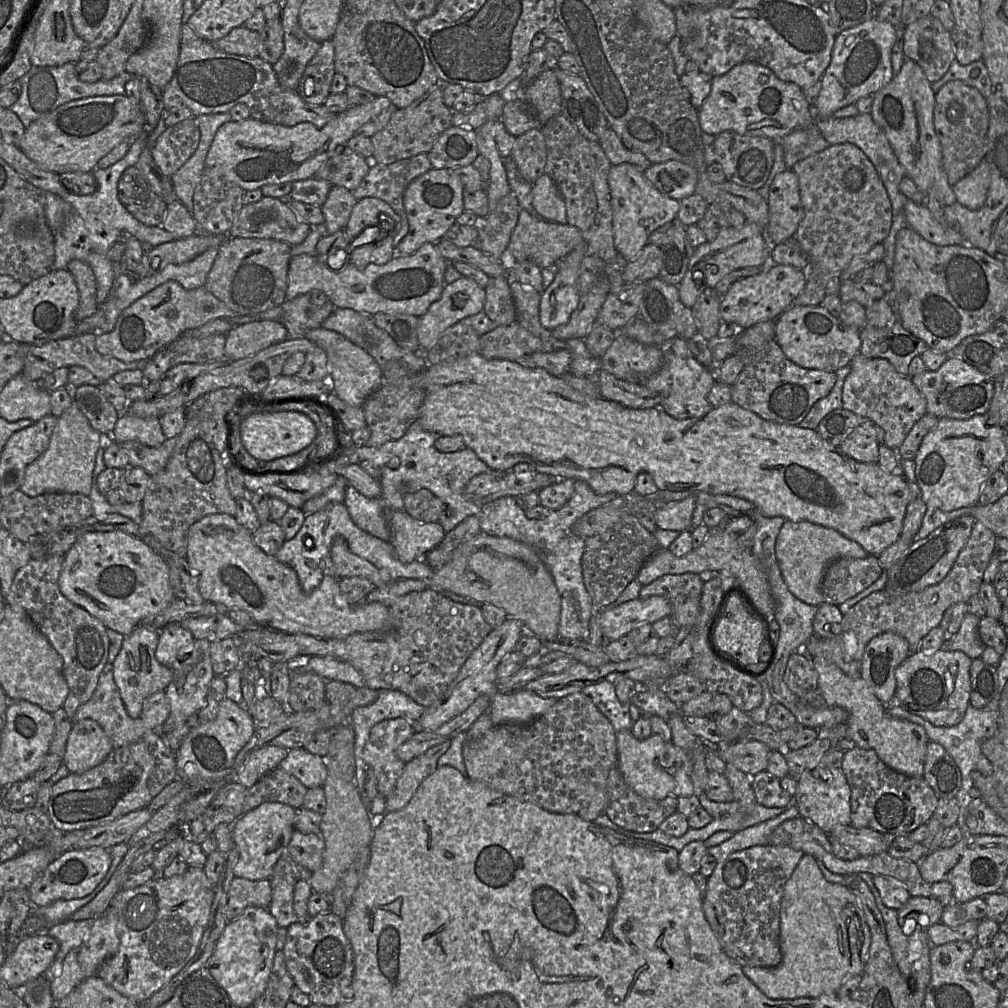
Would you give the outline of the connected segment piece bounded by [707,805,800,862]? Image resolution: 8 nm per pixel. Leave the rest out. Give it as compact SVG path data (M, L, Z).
M794 805L776 817L735 832L730 839L710 847L707 855L713 856L719 862L736 851L758 845L769 845L771 833L784 821L798 816L800 816L798 808Z

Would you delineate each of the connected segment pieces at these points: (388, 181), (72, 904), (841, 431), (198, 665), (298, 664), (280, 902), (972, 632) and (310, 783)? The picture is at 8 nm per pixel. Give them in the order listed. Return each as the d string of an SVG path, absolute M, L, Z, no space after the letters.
M425 153L399 160L388 165L375 164L370 162L370 169L363 178L360 185L352 191L354 198L358 201L366 197L378 198L389 204L389 206L401 218L401 228L393 240L394 248L406 236L408 232L408 220L403 206L403 196L407 186L416 178L432 168L428 155Z
M106 877L103 882L89 895L71 900L57 900L44 907L34 907L33 912L43 918L48 925L55 925L69 920L77 910L89 903L107 885L111 877Z
M837 409L827 414L816 431L829 444L839 447L847 435L857 426L869 425L876 433L878 443L884 444L884 430L869 418L859 416L846 409Z
M195 639L191 656L181 661L177 658L177 661L171 667L173 679L166 689L170 713L160 730L161 734L166 734L183 726L190 716L206 706L210 683L216 676L211 661L210 645L211 642L207 639Z
M302 656L288 661L289 669L293 672L311 671L324 680L336 680L364 687L362 675L349 662L331 656Z
M271 876L269 880L272 888L272 899L268 910L275 917L279 927L288 928L297 922L293 907L295 876Z
M966 613L958 632L948 637L943 647L950 651L962 651L971 659L980 658L986 647L978 634L980 619L974 614Z
M304 747L290 749L279 767L296 777L308 789L323 787L327 777L325 757L312 754Z

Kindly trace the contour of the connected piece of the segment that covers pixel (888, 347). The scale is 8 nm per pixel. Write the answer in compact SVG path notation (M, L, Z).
M886 288L882 298L866 307L865 313L866 325L860 331L859 353L868 358L884 358L894 366L899 374L908 376L912 359L921 356L924 351L929 349L929 346L902 326L896 308L895 292Z

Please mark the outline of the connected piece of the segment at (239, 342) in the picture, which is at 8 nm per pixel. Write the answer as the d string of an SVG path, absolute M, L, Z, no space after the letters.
M263 320L237 325L226 334L225 358L228 361L248 358L287 339L287 330L279 321Z

